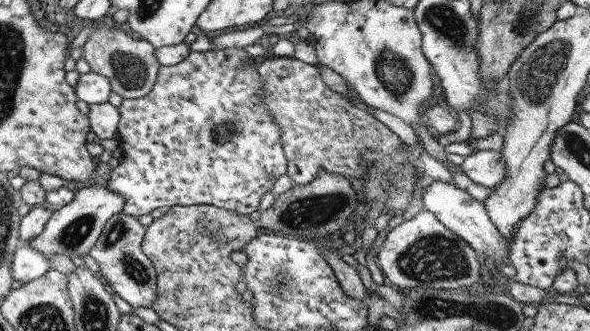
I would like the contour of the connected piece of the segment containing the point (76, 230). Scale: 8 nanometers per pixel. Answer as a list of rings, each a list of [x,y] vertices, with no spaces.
[[[107,186],[81,188],[77,191],[73,201],[61,207],[59,211],[53,211],[52,217],[45,224],[43,233],[27,245],[36,251],[41,251],[49,259],[55,254],[69,257],[77,255],[84,259],[102,235],[105,223],[112,216],[122,213],[125,205],[126,200],[118,193],[110,191]]]

